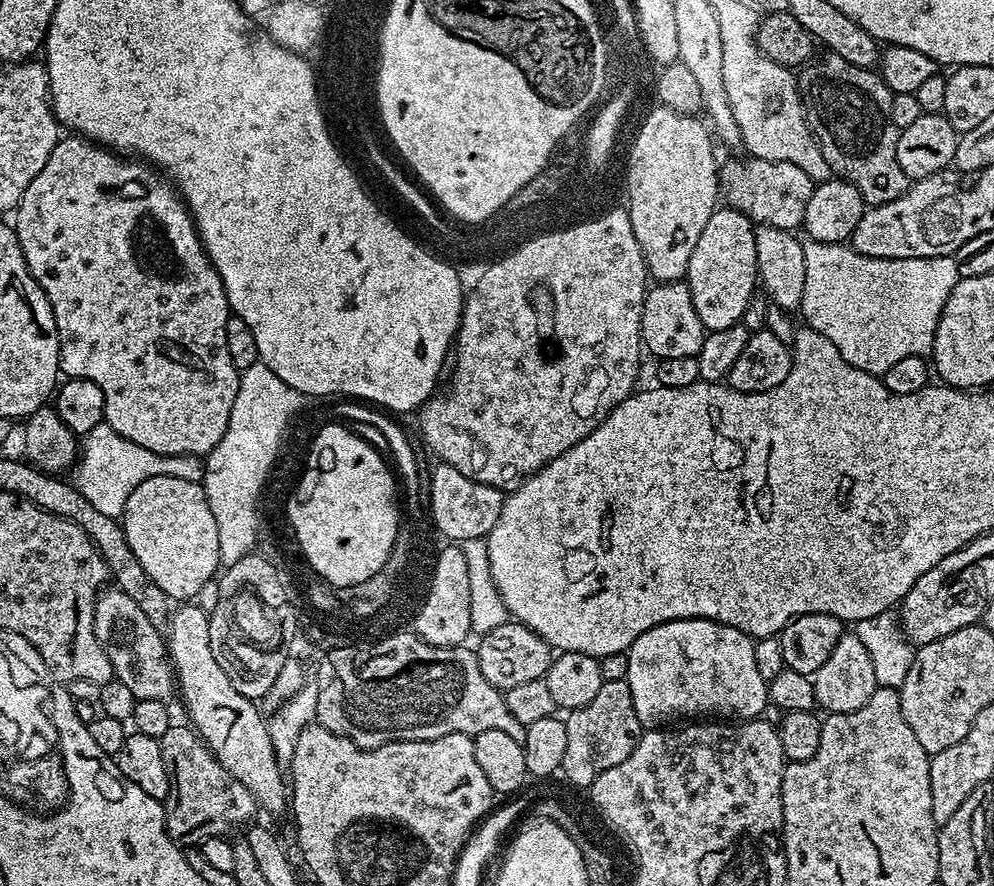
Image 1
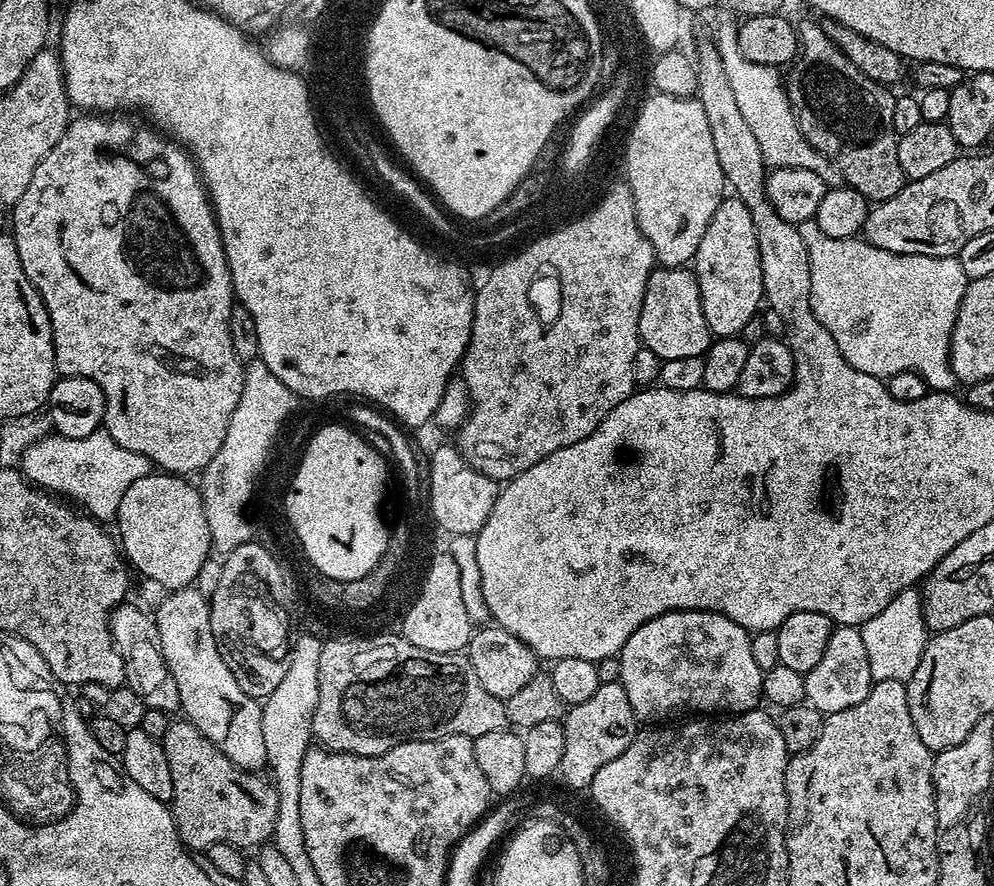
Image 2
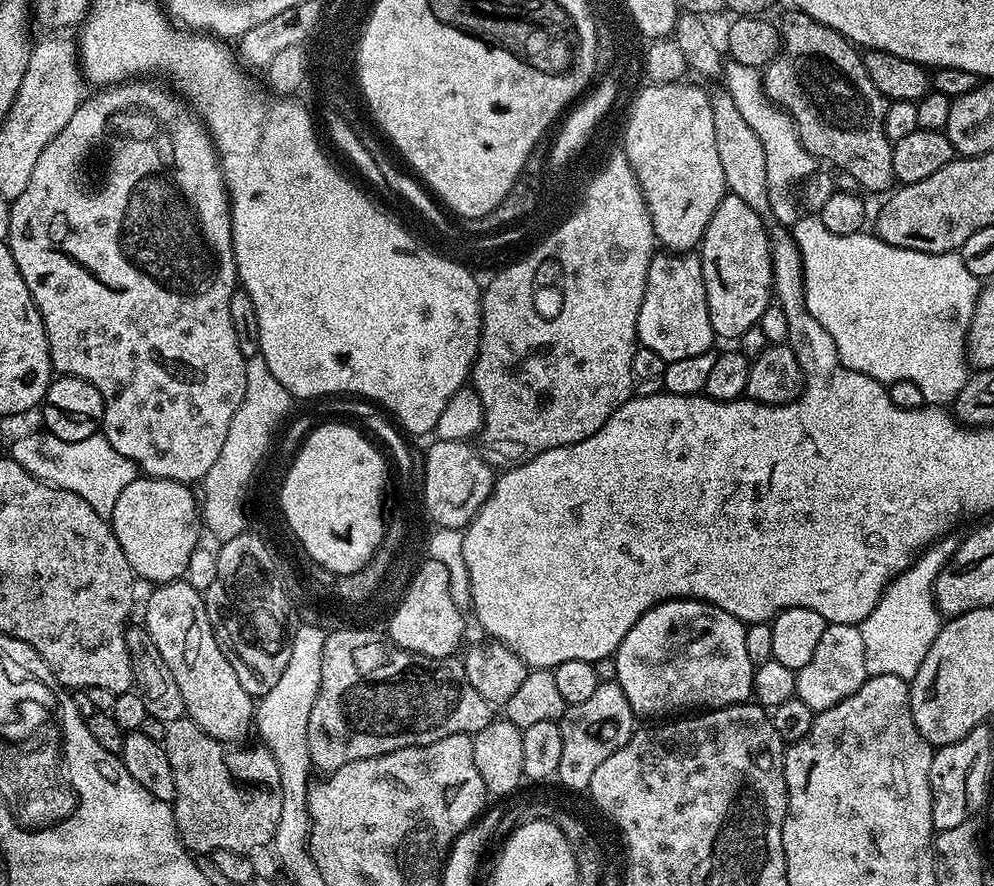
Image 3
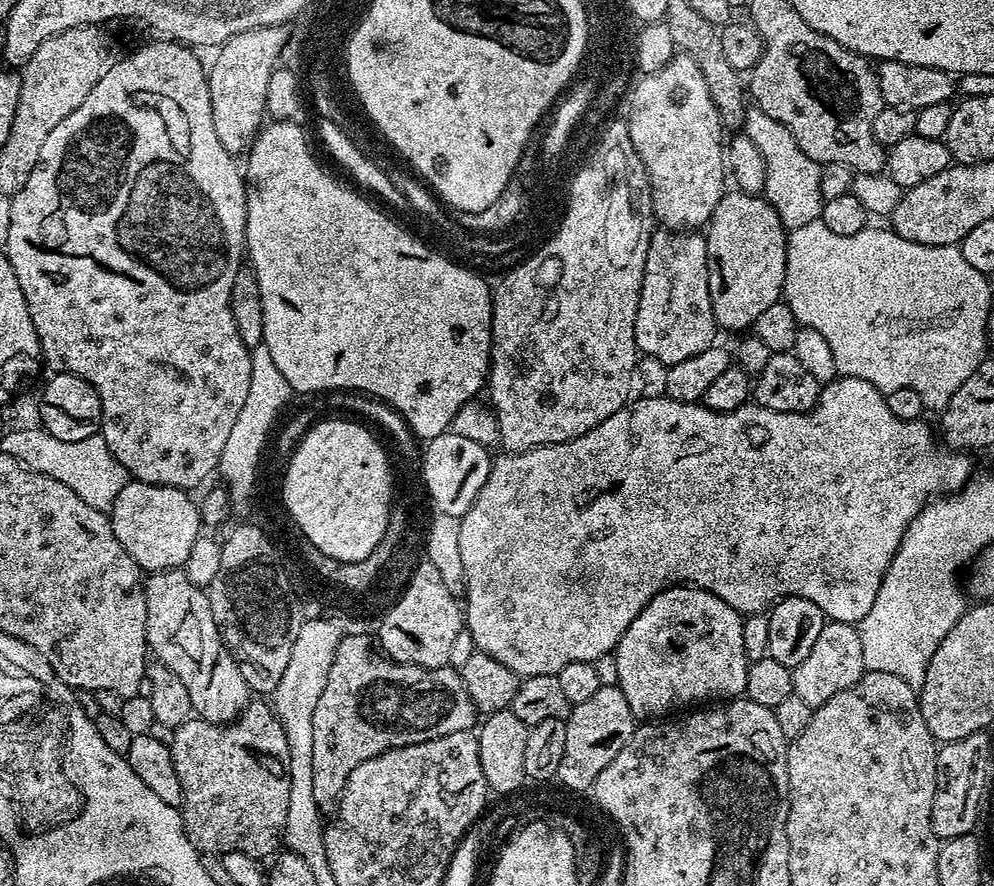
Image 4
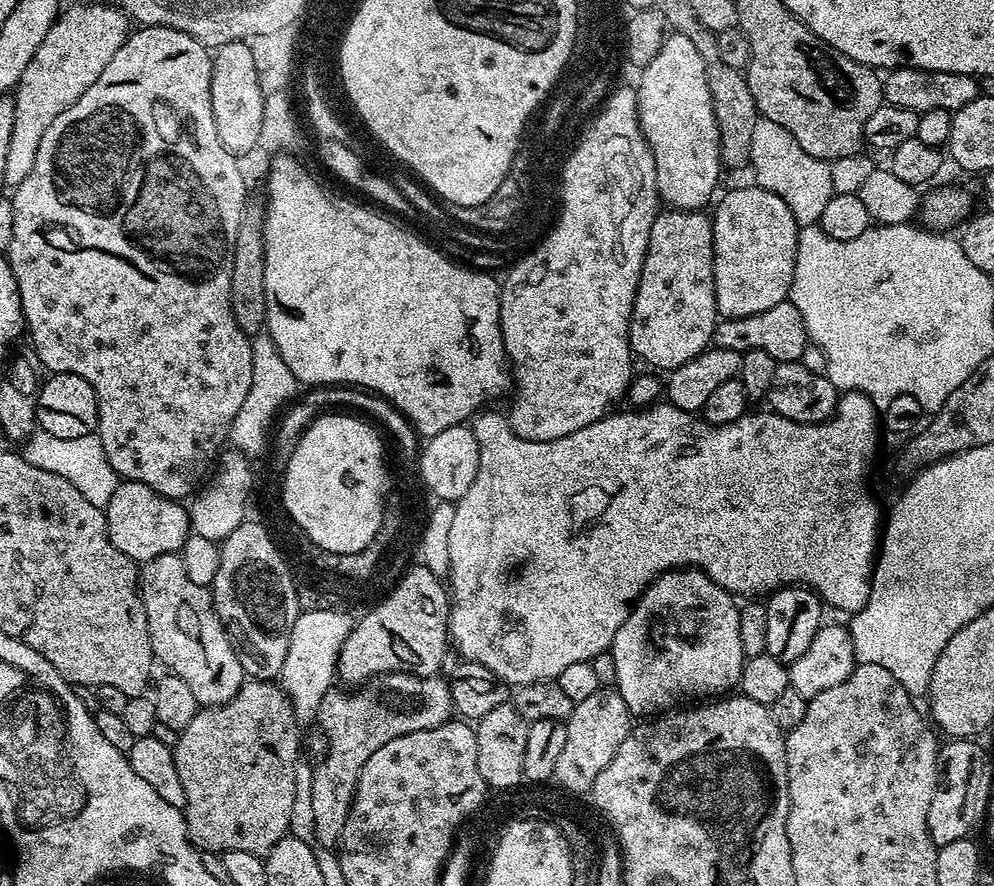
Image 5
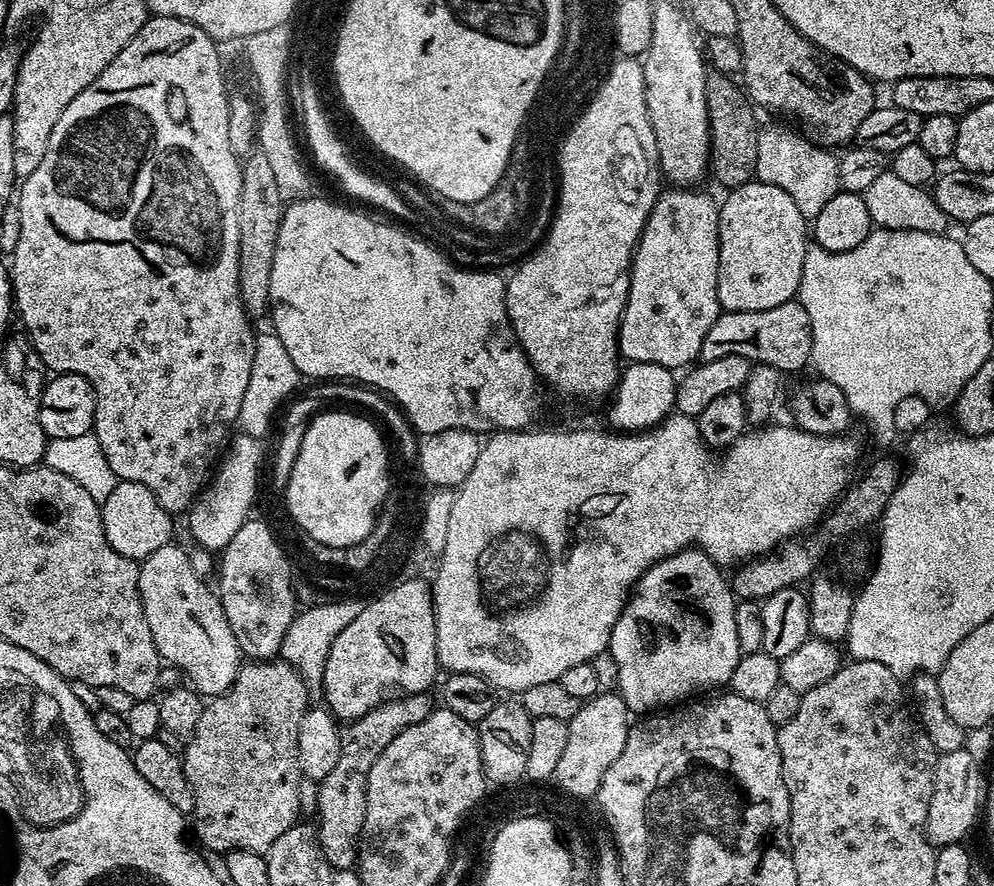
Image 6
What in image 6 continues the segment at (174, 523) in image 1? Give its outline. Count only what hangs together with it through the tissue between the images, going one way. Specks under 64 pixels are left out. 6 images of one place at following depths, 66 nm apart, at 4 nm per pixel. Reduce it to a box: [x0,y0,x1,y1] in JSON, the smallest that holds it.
[100,480,173,561]

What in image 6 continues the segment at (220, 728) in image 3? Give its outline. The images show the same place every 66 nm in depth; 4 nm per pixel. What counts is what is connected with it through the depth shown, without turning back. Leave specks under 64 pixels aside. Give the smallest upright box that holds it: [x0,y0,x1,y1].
[138,542,242,698]

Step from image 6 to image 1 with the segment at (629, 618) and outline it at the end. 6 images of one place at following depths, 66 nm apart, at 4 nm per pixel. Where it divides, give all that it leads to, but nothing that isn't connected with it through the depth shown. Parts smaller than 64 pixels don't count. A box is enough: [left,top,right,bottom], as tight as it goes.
[628,620,769,730]

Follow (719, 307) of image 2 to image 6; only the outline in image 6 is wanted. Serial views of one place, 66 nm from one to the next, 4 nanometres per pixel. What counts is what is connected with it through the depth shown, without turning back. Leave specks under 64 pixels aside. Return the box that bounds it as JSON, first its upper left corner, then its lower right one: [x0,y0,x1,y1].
[718,182,810,312]

